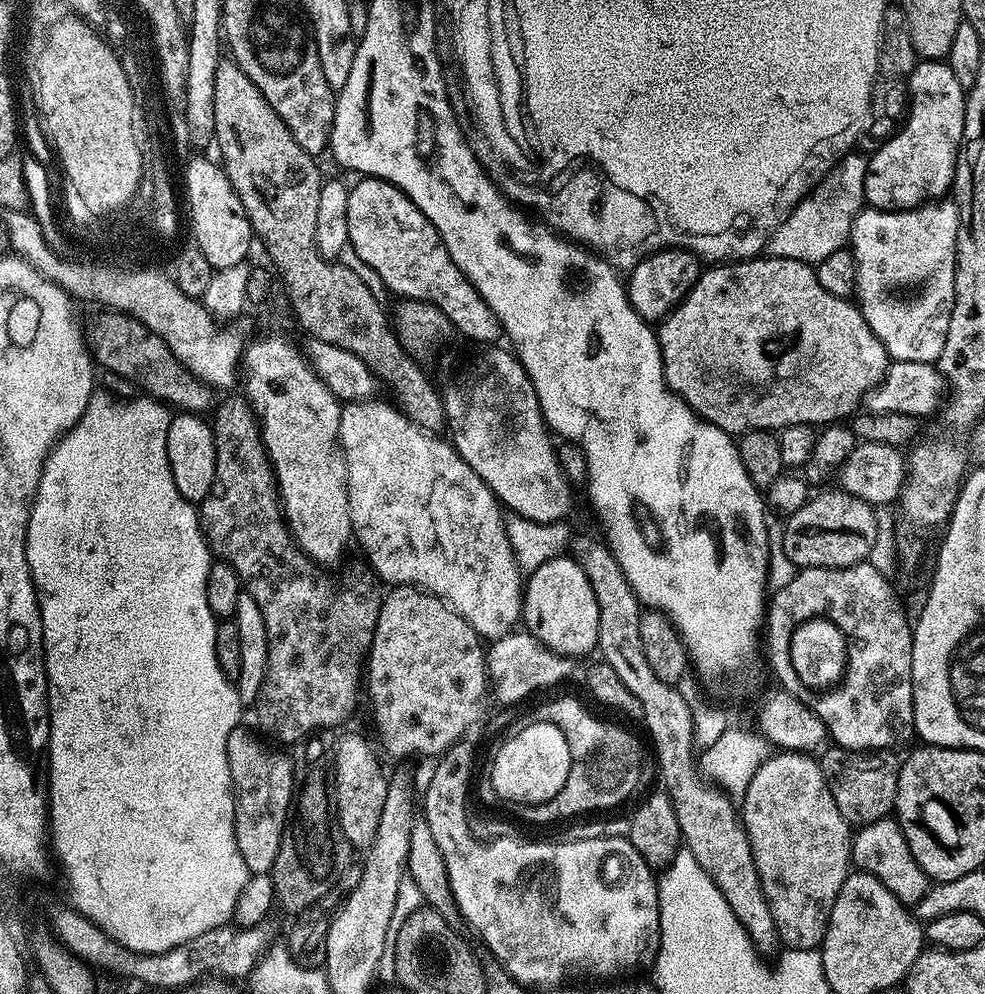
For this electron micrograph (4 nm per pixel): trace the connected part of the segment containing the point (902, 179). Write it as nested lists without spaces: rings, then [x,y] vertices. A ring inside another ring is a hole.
[[[921,59],[917,63],[914,74],[910,74],[910,82],[908,83],[908,94],[910,97],[910,107],[906,112],[906,119],[903,121],[904,129],[897,136],[892,136],[876,153],[871,153],[870,166],[866,170],[866,186],[864,187],[864,199],[871,207],[881,210],[903,210],[906,208],[919,208],[922,204],[935,201],[937,198],[943,197],[945,193],[952,187],[952,179],[956,176],[956,166],[960,159],[960,143],[964,140],[964,98],[966,89],[960,85],[958,78],[954,78],[954,70],[950,70],[950,66],[944,60],[926,60]]]

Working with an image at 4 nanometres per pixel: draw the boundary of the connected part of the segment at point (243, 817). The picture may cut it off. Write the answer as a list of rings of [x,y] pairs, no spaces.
[[[244,726],[236,727],[228,735],[226,758],[230,762],[232,796],[236,800],[234,834],[242,862],[246,862],[249,873],[271,873],[292,801],[292,761],[280,752],[271,752]]]

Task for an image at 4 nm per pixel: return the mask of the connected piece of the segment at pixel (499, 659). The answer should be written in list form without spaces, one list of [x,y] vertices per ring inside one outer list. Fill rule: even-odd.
[[[527,630],[507,632],[503,638],[493,641],[486,652],[492,690],[504,704],[516,704],[539,688],[548,688],[559,680],[564,680],[572,672],[573,661],[567,656],[552,652],[539,638]]]

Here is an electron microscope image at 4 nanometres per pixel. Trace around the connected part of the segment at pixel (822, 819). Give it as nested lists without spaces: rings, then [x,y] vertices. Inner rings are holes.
[[[787,750],[777,751],[769,756],[766,762],[762,762],[762,766],[758,766],[746,794],[742,797],[742,823],[783,947],[798,950],[819,949],[830,922],[830,910],[834,910],[838,890],[842,890],[842,882],[846,882],[850,871],[850,826],[842,818],[834,802],[834,794],[830,794],[826,786],[819,759],[802,752]]]

